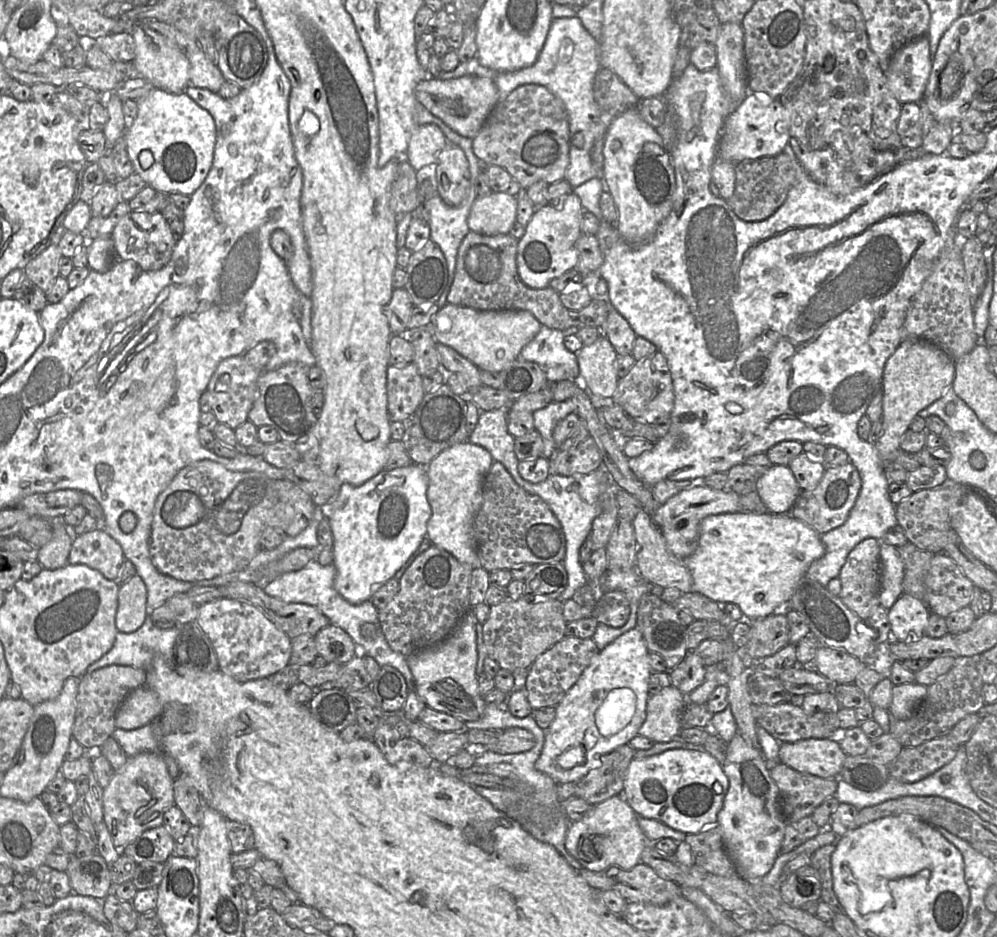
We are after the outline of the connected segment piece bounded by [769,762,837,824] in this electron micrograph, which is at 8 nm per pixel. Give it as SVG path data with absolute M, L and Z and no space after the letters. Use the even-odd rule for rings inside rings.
M781 762L770 765L769 772L778 787L779 810L787 824L810 816L837 789L836 778L802 773Z

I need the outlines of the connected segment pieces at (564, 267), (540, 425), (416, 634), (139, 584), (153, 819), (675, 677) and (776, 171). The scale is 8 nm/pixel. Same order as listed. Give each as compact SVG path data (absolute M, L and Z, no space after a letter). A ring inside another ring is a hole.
M573 192L535 209L530 221L525 226L523 237L518 240L516 255L518 275L526 286L532 289L546 288L553 279L576 268L578 262L577 241L582 234L580 221L583 211L580 198Z
M570 400L561 402L551 401L547 406L533 413L534 429L537 430L543 440L545 458L550 458L556 449L553 439L553 429L556 424L568 414L576 412L576 405Z
M432 544L415 558L399 580L398 593L385 607L378 609L381 630L389 647L408 656L446 640L471 609L469 586L473 570Z
M137 574L120 585L115 625L121 633L132 633L144 623L147 610L147 589Z
M143 752L128 757L126 764L114 772L109 784L103 788L103 821L111 835L114 847L122 850L143 832L162 825L164 813L174 804L174 782L169 773L165 755Z
M689 651L677 666L668 672L670 686L677 688L686 697L704 682L705 670L702 659Z
M784 152L775 156L746 160L736 164L735 190L726 203L742 220L761 221L770 217L784 203L789 191L806 171L798 160Z

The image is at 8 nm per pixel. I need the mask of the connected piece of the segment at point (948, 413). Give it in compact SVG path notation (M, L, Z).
M952 387L945 390L944 394L935 402L922 409L918 415L923 419L928 416L938 416L951 430L952 437L964 433L973 424L976 414L955 394Z

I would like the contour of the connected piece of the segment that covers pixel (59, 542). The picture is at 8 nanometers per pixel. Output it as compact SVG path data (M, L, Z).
M55 517L52 523L52 538L44 546L38 548L37 562L43 569L55 570L68 563L68 556L73 541L72 530L62 517Z

